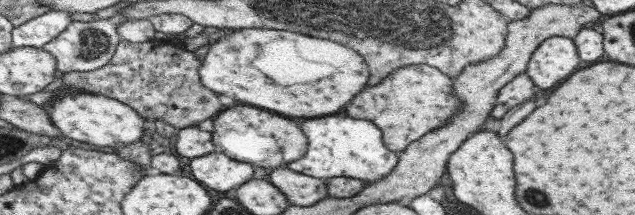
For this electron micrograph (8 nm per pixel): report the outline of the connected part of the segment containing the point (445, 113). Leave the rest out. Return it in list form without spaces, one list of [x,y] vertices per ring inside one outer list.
[[[401,66],[389,72],[377,86],[363,88],[359,94],[355,94],[341,112],[349,118],[365,118],[373,122],[381,130],[385,148],[399,154],[425,132],[444,126],[457,109],[463,109],[463,102],[459,104],[459,98],[449,92],[451,80],[431,66]]]

